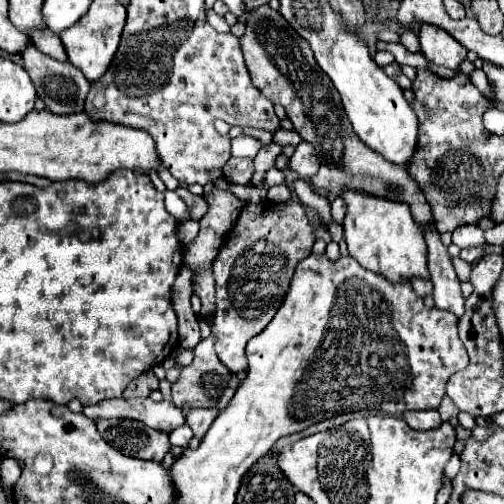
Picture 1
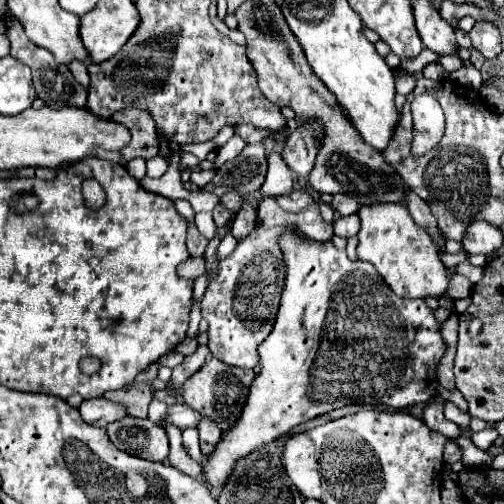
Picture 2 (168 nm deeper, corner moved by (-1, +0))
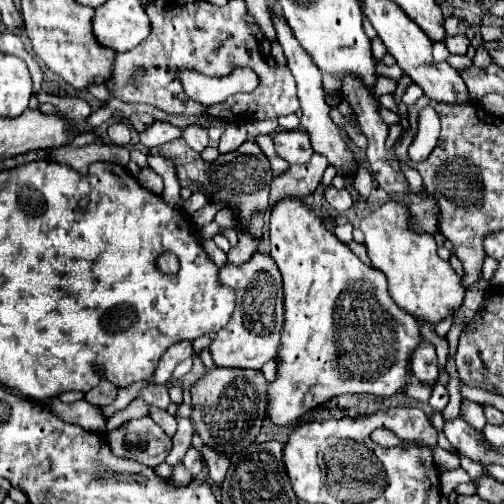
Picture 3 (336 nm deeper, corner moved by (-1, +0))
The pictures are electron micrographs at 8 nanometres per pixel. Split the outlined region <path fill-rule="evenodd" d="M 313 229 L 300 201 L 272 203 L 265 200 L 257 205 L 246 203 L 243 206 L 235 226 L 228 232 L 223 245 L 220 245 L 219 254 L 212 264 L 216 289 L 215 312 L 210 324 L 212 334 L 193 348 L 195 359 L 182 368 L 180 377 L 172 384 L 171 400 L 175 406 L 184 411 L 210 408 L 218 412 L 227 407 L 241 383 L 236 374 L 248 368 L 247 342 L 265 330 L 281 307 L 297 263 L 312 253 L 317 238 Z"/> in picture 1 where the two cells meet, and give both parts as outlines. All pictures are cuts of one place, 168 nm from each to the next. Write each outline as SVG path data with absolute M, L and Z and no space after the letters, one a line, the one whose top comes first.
M300 201L246 203L212 264L215 312L210 324L217 357L238 374L248 368L246 345L269 325L277 313L297 263L312 253L317 238Z
M209 335L208 339L201 340L193 348L195 359L181 370L181 375L172 384L172 403L188 411L194 408L210 408L223 411L235 395L241 381L235 373L217 357L215 351L215 335Z

